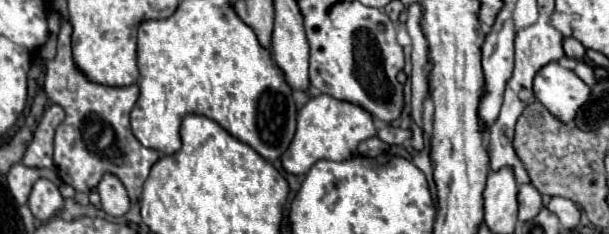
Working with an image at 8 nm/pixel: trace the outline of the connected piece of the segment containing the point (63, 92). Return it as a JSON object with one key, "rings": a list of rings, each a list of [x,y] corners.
{"rings":[[[61,20],[61,32],[57,40],[57,56],[47,62],[45,70],[45,94],[53,104],[59,104],[65,110],[65,120],[55,132],[55,166],[59,178],[73,186],[79,192],[89,194],[91,188],[97,188],[105,174],[113,174],[125,186],[131,204],[137,204],[141,198],[141,188],[149,176],[151,166],[159,160],[159,152],[149,148],[149,160],[143,158],[145,148],[133,136],[129,126],[129,112],[139,98],[139,88],[109,88],[89,82],[73,62],[71,54],[71,26]]]}

